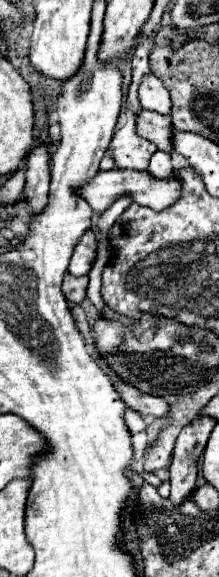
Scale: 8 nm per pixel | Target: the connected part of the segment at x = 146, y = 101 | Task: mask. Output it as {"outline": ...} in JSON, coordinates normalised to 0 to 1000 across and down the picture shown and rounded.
{"outline":[[[676,128],[648,135],[639,153],[630,153],[630,173],[648,187],[721,194],[721,198],[767,198],[785,187],[767,156],[703,128]]]}

